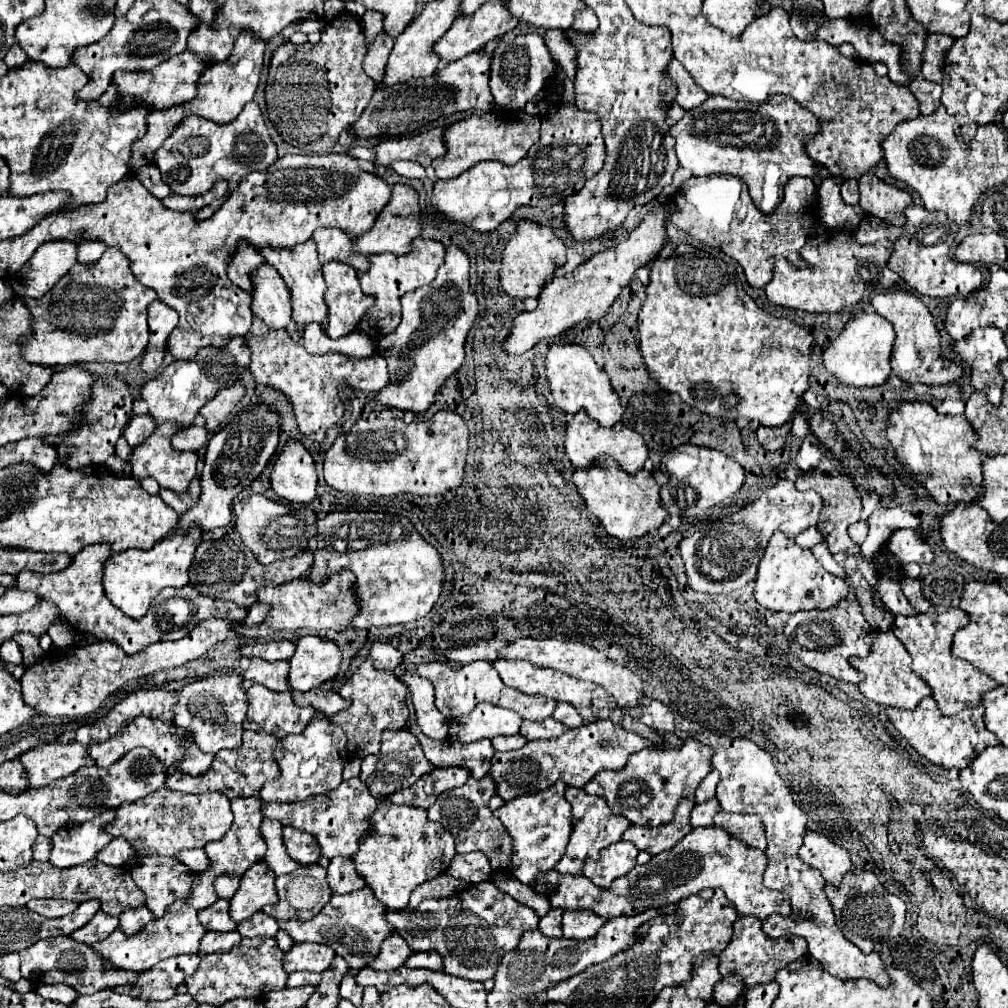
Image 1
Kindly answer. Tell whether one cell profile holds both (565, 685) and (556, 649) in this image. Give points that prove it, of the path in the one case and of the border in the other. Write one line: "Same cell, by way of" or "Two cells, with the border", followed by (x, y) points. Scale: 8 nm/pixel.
Two cells, with the border (519, 661), (527, 661), (541, 668), (550, 668), (563, 674), (568, 674), (573, 678), (586, 680), (588, 683), (595, 683), (605, 688), (605, 690)

